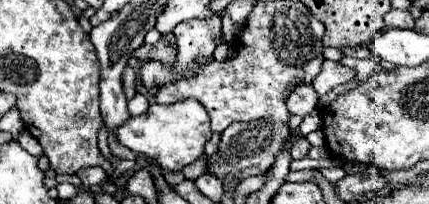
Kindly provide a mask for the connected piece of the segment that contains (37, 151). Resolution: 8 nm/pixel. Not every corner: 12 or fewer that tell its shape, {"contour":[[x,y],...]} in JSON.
{"contour":[[22,131],[18,136],[21,146],[32,155],[44,154],[36,138]]}

